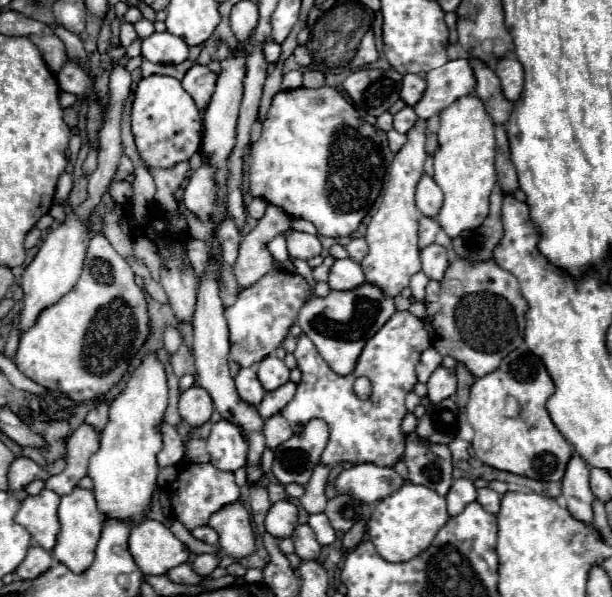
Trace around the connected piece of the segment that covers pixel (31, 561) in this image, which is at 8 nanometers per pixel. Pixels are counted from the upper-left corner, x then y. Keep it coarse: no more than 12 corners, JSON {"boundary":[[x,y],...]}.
{"boundary":[[32,546],[16,568],[22,580],[34,580],[52,566],[52,556]]}

